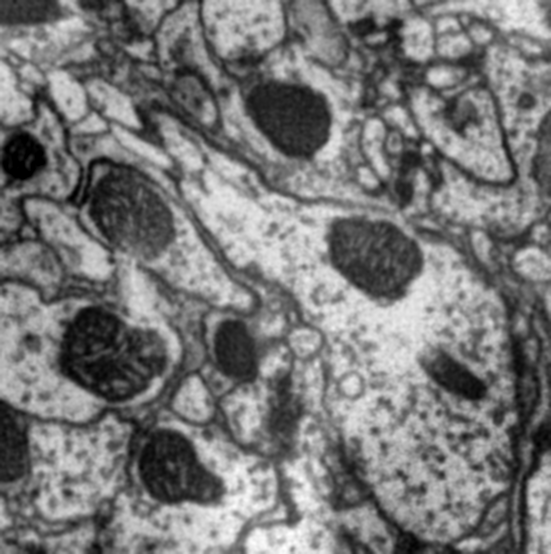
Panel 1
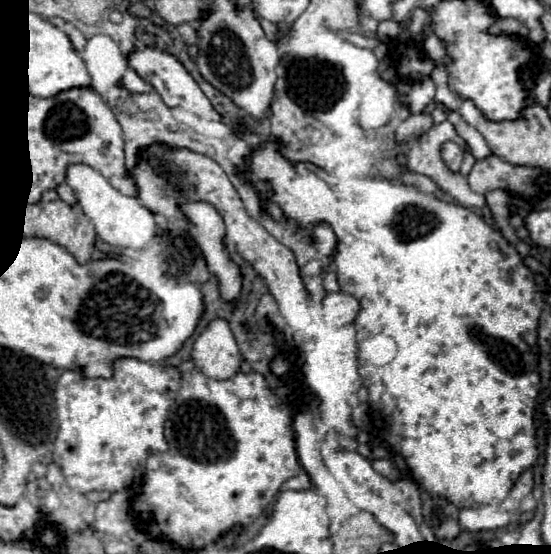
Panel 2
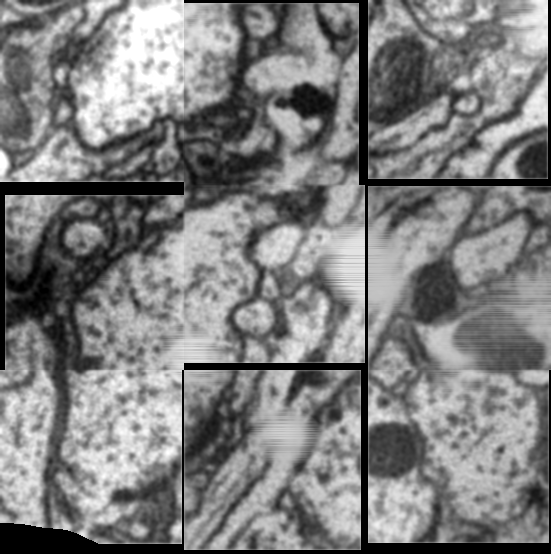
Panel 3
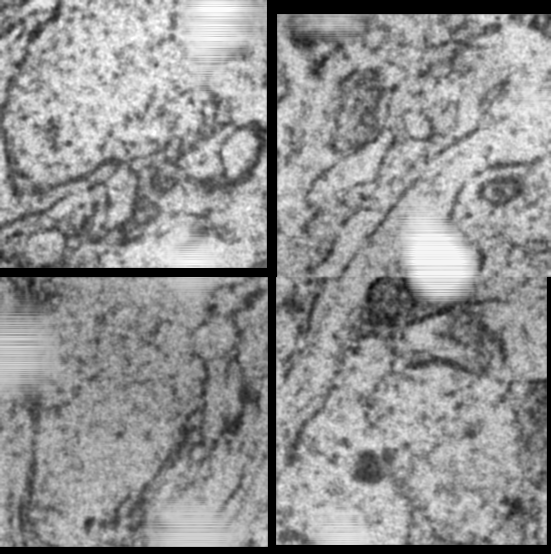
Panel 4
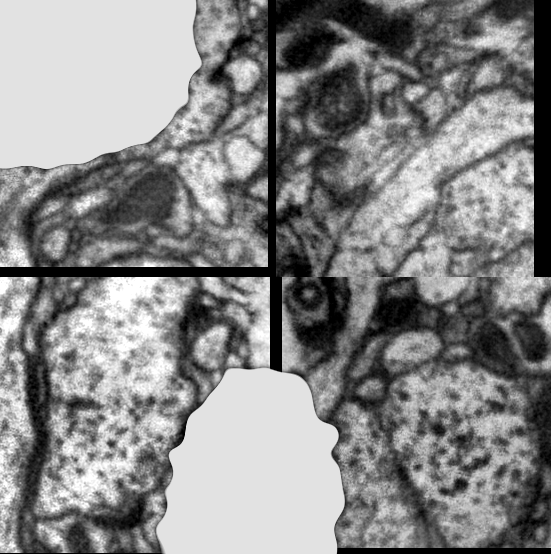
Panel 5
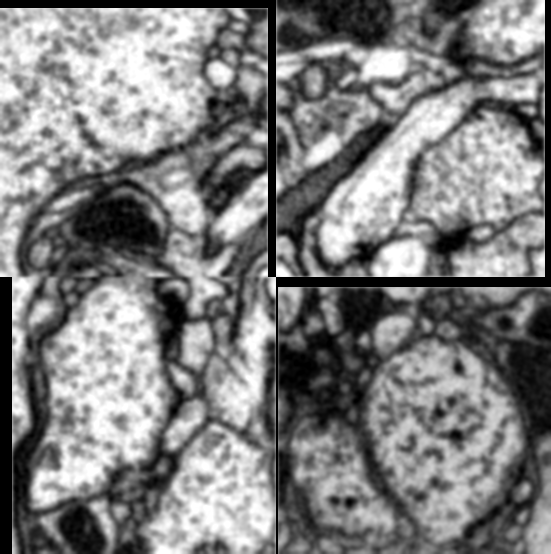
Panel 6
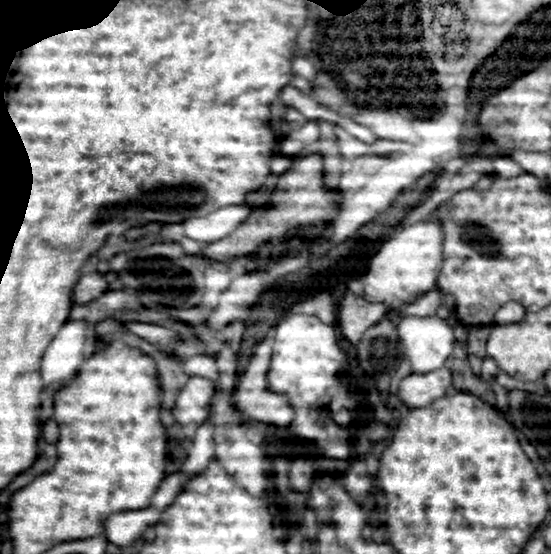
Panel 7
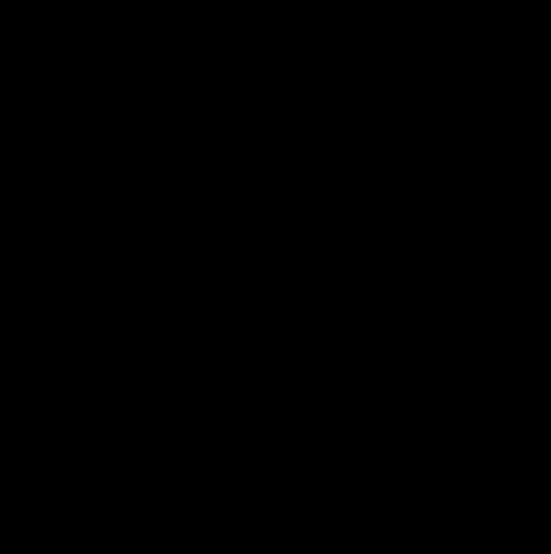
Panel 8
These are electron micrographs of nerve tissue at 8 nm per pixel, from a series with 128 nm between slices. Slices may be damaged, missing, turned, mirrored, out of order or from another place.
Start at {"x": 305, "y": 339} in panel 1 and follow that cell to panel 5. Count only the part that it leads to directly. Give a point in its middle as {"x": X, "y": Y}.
{"x": 207, "y": 350}

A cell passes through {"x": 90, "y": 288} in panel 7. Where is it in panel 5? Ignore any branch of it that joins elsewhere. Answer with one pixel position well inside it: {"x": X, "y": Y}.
{"x": 54, "y": 246}

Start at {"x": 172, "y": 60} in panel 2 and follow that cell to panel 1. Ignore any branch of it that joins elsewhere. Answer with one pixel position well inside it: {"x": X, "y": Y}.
{"x": 108, "y": 99}

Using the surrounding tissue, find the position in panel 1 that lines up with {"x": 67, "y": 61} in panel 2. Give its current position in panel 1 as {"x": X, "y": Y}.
{"x": 33, "y": 102}

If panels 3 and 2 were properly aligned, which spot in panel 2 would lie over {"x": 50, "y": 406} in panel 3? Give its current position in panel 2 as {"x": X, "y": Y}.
{"x": 547, "y": 417}

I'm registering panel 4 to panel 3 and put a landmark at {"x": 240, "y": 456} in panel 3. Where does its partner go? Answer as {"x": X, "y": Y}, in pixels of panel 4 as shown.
{"x": 219, "y": 473}

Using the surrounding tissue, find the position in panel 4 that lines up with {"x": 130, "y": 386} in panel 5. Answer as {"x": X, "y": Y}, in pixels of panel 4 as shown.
{"x": 128, "y": 381}

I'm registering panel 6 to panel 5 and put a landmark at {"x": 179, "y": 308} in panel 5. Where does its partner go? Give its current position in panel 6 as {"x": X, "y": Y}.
{"x": 170, "y": 295}

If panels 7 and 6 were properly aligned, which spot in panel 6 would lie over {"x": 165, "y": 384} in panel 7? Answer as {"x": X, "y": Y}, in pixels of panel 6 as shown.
{"x": 155, "y": 333}

